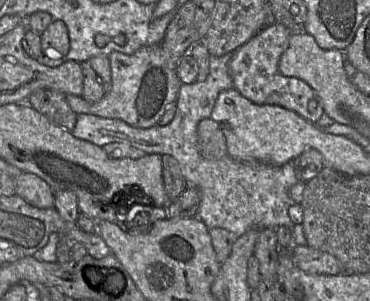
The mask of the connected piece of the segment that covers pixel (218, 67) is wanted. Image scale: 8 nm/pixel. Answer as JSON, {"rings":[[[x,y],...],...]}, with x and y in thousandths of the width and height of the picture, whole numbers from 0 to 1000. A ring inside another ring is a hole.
{"rings":[[[630,176],[603,186],[568,186],[565,243],[549,272],[489,279],[481,322],[473,336],[476,372],[468,399],[449,419],[419,415],[405,425],[368,425],[324,395],[278,392],[251,379],[208,379],[205,415],[192,439],[208,462],[241,468],[273,492],[295,475],[338,475],[389,502],[397,512],[459,515],[470,522],[503,595],[508,625],[527,625],[541,641],[535,718],[562,761],[603,757],[657,784],[676,761],[746,761],[770,751],[795,754],[778,714],[778,694],[797,678],[781,648],[784,625],[805,601],[792,538],[765,548],[724,548],[697,535],[643,535],[619,515],[589,532],[562,532],[546,522],[535,492],[535,412],[543,399],[568,392],[592,312],[630,292],[630,269],[619,246],[619,209]]]}

